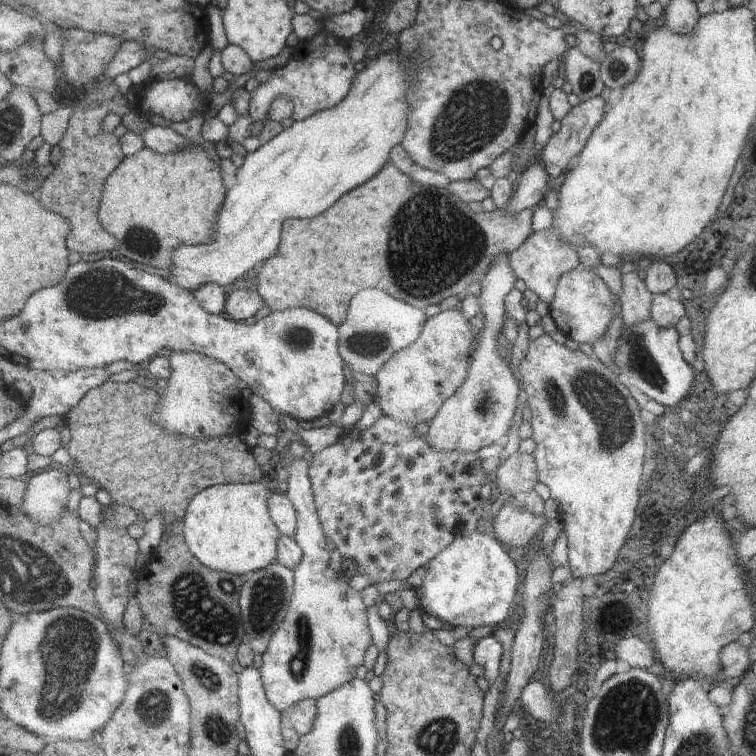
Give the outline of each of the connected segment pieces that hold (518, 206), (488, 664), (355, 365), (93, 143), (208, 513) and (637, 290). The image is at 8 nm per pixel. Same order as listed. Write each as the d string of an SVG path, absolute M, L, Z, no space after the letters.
M537 160L522 172L520 182L517 186L509 204L504 210L511 216L527 209L535 209L545 201L548 192L548 182L551 178L546 166Z
M491 634L477 641L473 653L474 662L483 669L483 676L489 682L489 690L491 690L490 685L496 686L502 674L501 654L503 654L503 648Z
M367 288L359 292L348 312L347 320L338 325L340 354L349 372L375 376L397 351L409 348L419 340L428 318L423 309L411 306L387 292Z
M112 98L99 101L88 109L73 108L69 130L59 144L63 157L54 167L53 173L47 177L45 188L38 194L43 208L64 216L71 222L72 231L66 244L71 252L79 255L113 254L118 248L118 238L107 232L99 216L105 181L125 160L119 138L103 130L103 120L112 112L111 100Z
M231 483L202 490L191 502L184 518L183 536L187 547L205 566L245 576L269 568L279 558L281 532L271 518L267 500L274 485L261 483Z
M638 271L621 272L621 293L618 294L623 327L649 319L651 295Z

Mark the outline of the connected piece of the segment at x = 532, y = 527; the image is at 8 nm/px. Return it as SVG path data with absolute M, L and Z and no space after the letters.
M508 502L499 510L494 521L495 538L511 550L527 547L541 526L548 522L545 516L535 516L529 508L517 508Z

